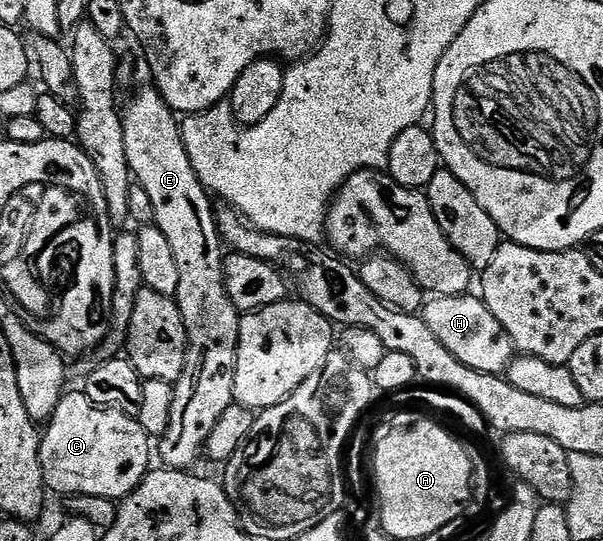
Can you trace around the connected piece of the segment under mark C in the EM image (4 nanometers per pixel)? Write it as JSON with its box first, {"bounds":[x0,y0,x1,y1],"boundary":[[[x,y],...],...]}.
{"bounds":[39,390,151,502],"boundary":[[[81,390],[69,392],[67,391],[63,395],[62,401],[56,406],[54,413],[50,415],[49,421],[41,433],[39,464],[42,467],[45,487],[49,491],[51,488],[52,491],[59,492],[63,498],[95,496],[101,500],[121,502],[145,478],[151,467],[151,437],[147,436],[135,417],[125,416],[116,410],[98,408]]]}

